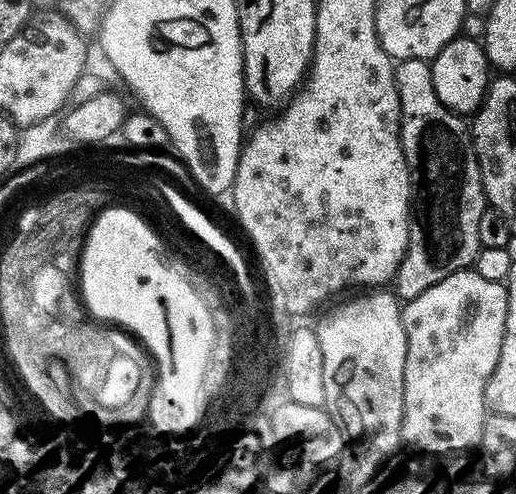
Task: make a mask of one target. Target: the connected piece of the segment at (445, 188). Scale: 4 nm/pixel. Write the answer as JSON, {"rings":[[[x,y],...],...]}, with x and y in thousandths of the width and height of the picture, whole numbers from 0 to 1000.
{"rings":[[[789,119],[767,134],[767,144],[766,168],[773,184],[777,227],[777,296],[793,340],[797,445],[789,508],[769,543],[766,593],[779,611],[787,611],[804,605],[804,597],[820,597],[828,581],[859,573],[866,557],[911,543],[922,530],[924,514],[934,506],[928,492],[928,443],[944,421],[944,409],[928,330],[917,304],[911,255],[895,231],[878,229],[864,213],[851,209],[851,192],[843,192],[843,166],[835,162],[833,126]]]}

